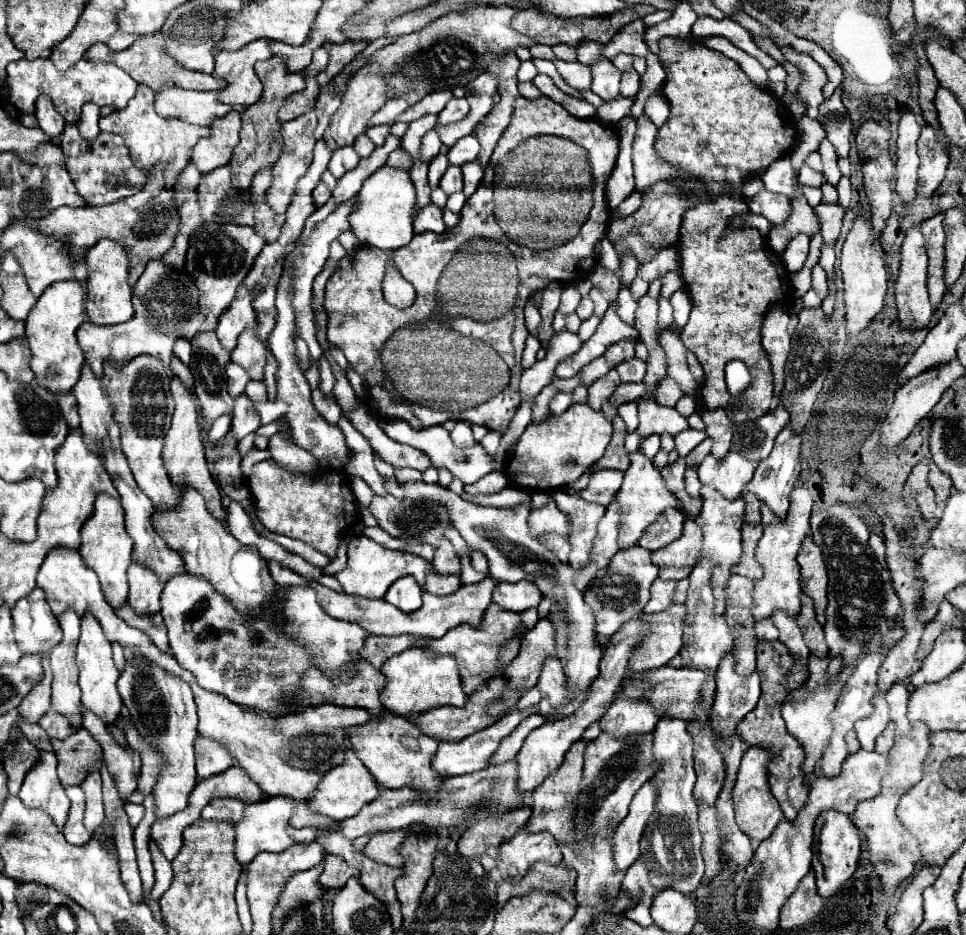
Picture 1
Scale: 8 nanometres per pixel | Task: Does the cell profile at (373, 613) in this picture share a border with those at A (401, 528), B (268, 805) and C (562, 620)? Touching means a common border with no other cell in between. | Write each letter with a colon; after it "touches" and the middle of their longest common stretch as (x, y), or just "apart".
A: apart
B: apart
C: touches (493, 578)

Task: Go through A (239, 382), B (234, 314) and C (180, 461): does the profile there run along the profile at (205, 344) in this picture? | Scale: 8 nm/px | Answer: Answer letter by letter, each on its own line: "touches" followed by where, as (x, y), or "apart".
A: touches (227, 381)
B: touches (221, 342)
C: touches (198, 411)

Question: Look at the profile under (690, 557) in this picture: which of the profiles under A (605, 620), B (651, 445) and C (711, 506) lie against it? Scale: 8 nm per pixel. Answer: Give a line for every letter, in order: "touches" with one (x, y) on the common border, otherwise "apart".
A: touches (654, 563)
B: apart
C: touches (702, 536)

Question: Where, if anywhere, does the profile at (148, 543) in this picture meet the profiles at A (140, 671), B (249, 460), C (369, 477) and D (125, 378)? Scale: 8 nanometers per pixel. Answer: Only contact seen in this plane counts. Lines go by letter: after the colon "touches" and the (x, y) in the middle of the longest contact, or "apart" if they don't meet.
A: apart
B: apart
C: apart
D: touches (142, 490)

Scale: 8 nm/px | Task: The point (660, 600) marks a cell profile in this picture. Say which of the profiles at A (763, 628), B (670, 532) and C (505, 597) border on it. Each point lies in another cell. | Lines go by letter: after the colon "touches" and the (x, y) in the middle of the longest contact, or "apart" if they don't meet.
A: apart
B: apart
C: apart

